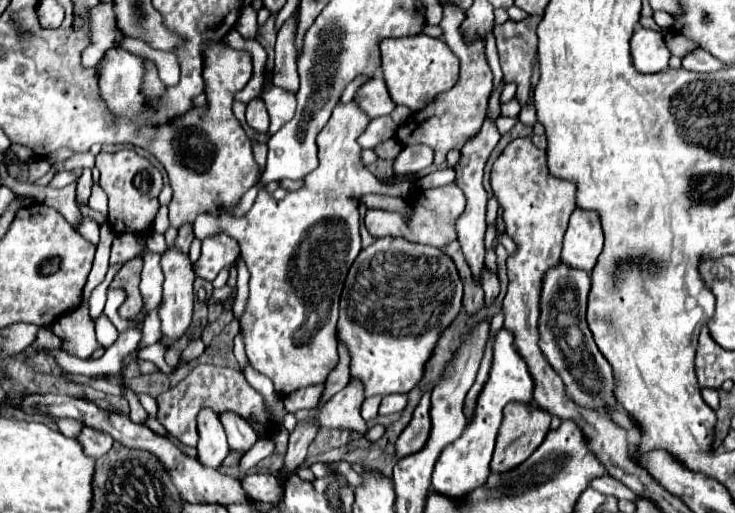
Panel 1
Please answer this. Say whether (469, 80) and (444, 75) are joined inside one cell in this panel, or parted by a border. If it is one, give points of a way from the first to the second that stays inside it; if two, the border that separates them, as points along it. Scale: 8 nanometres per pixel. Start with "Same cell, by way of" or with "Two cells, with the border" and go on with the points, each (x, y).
Two cells, with the border (413, 113), (426, 108), (441, 93), (451, 90), (458, 81), (458, 57), (441, 38)

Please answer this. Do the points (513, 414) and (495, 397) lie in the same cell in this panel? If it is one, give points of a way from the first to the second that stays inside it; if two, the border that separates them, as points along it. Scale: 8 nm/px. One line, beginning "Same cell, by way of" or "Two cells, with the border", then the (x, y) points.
Two cells, with the border (500, 428), (503, 420), (503, 409), (510, 402), (523, 402), (527, 404), (533, 403)

